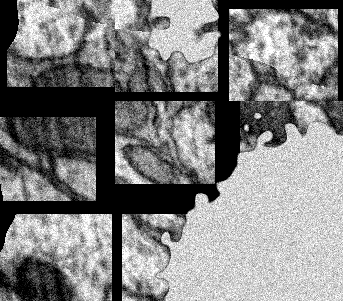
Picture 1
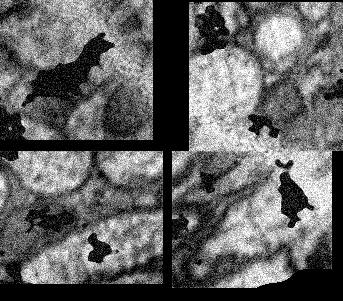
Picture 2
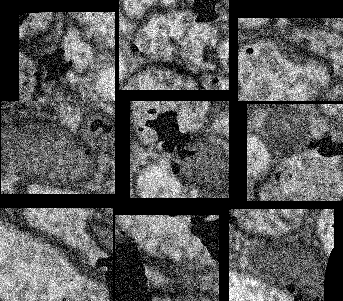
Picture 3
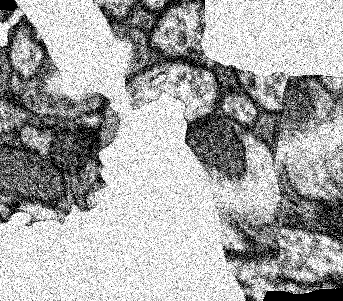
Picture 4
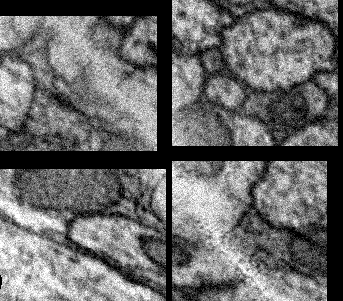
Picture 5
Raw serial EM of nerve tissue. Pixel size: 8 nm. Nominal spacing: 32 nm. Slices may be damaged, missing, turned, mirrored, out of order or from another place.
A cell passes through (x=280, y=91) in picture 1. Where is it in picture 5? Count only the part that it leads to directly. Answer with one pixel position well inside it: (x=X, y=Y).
(x=227, y=91)

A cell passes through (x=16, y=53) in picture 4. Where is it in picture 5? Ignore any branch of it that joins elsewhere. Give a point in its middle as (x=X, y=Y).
(x=68, y=57)

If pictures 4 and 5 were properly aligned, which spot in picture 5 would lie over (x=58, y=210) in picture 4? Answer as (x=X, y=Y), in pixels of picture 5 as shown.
(x=111, y=217)

